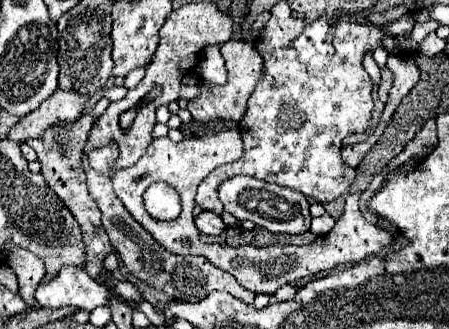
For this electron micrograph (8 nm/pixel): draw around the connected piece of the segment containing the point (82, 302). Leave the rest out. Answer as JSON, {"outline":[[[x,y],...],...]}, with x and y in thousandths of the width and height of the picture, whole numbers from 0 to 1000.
{"outline":[[[174,809],[134,815],[125,839],[98,845],[76,888],[76,912],[98,936],[160,930],[196,948],[218,930],[241,930],[249,900],[249,881],[205,851]]]}

